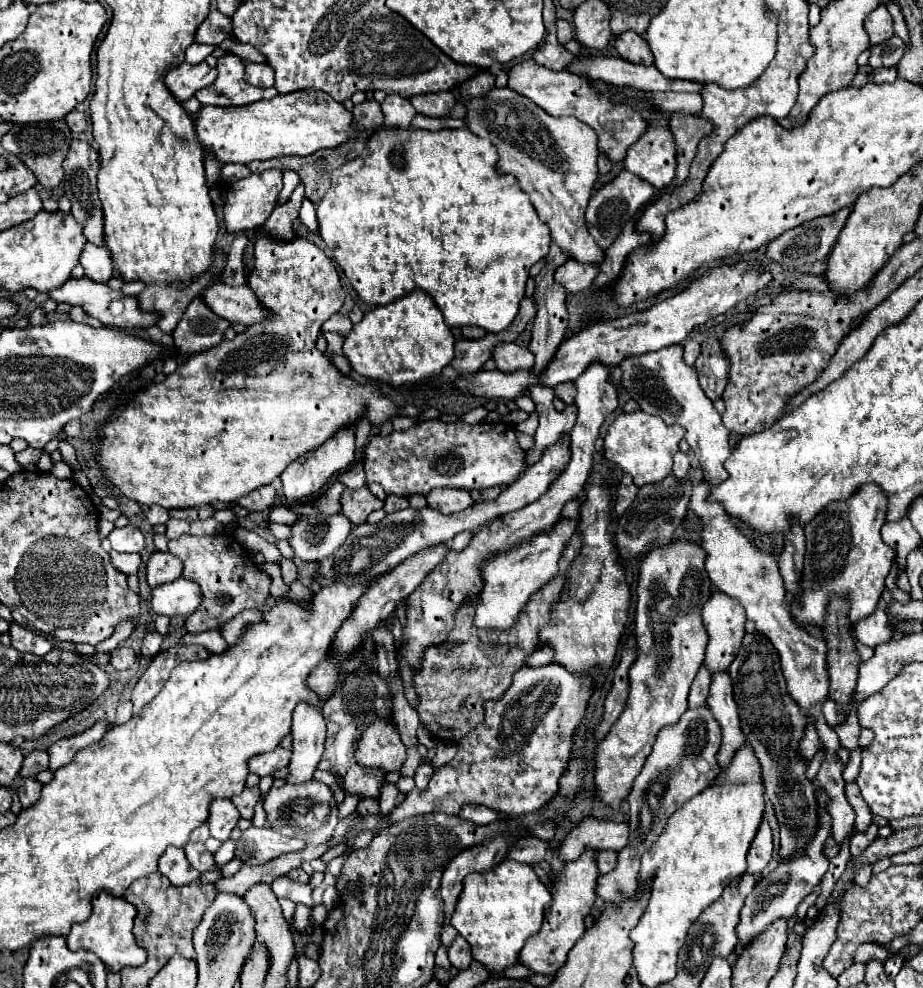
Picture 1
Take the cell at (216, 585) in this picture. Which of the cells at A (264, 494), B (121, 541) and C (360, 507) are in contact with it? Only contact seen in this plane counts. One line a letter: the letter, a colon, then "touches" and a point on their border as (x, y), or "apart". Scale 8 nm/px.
A: apart
B: apart
C: apart

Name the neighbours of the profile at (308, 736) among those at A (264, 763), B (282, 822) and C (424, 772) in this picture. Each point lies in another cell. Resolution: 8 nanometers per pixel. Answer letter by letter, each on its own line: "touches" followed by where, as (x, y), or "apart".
A: touches (290, 757)
B: touches (299, 783)
C: apart

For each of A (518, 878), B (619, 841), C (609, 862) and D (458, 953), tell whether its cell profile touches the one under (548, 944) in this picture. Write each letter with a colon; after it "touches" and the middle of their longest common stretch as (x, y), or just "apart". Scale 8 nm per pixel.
A: touches (537, 930)
B: touches (580, 855)
C: touches (595, 863)
D: apart

